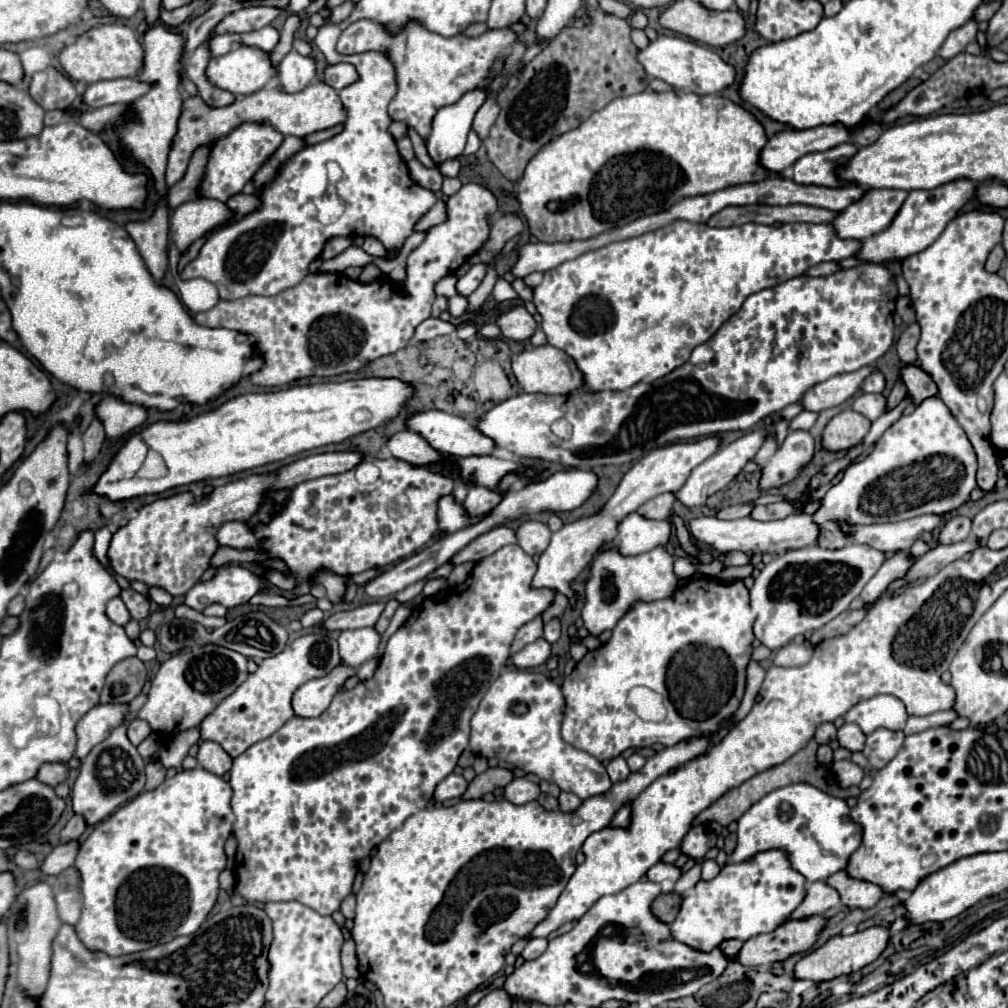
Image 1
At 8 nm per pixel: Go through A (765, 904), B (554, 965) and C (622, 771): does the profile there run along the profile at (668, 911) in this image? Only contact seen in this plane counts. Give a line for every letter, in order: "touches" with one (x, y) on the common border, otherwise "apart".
A: touches (677, 911)
B: touches (653, 914)
C: apart

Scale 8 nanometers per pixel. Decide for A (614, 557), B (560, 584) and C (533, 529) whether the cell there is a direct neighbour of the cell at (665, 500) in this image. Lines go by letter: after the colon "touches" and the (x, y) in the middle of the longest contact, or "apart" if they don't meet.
A: apart
B: touches (654, 497)
C: apart

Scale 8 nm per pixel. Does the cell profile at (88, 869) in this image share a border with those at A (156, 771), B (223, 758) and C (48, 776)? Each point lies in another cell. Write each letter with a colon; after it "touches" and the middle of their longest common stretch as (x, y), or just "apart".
A: touches (159, 785)
B: touches (212, 772)
C: apart

